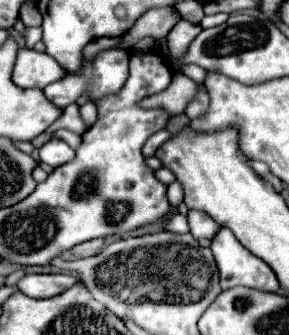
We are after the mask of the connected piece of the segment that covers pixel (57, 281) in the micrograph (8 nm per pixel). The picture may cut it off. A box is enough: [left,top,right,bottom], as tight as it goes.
[16,275,76,299]

